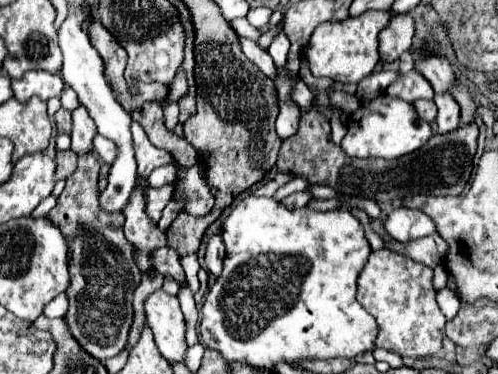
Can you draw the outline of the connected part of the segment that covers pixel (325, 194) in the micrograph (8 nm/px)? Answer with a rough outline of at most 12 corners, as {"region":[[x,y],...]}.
{"region":[[325,185],[308,187],[314,199],[340,197],[334,189]]}

